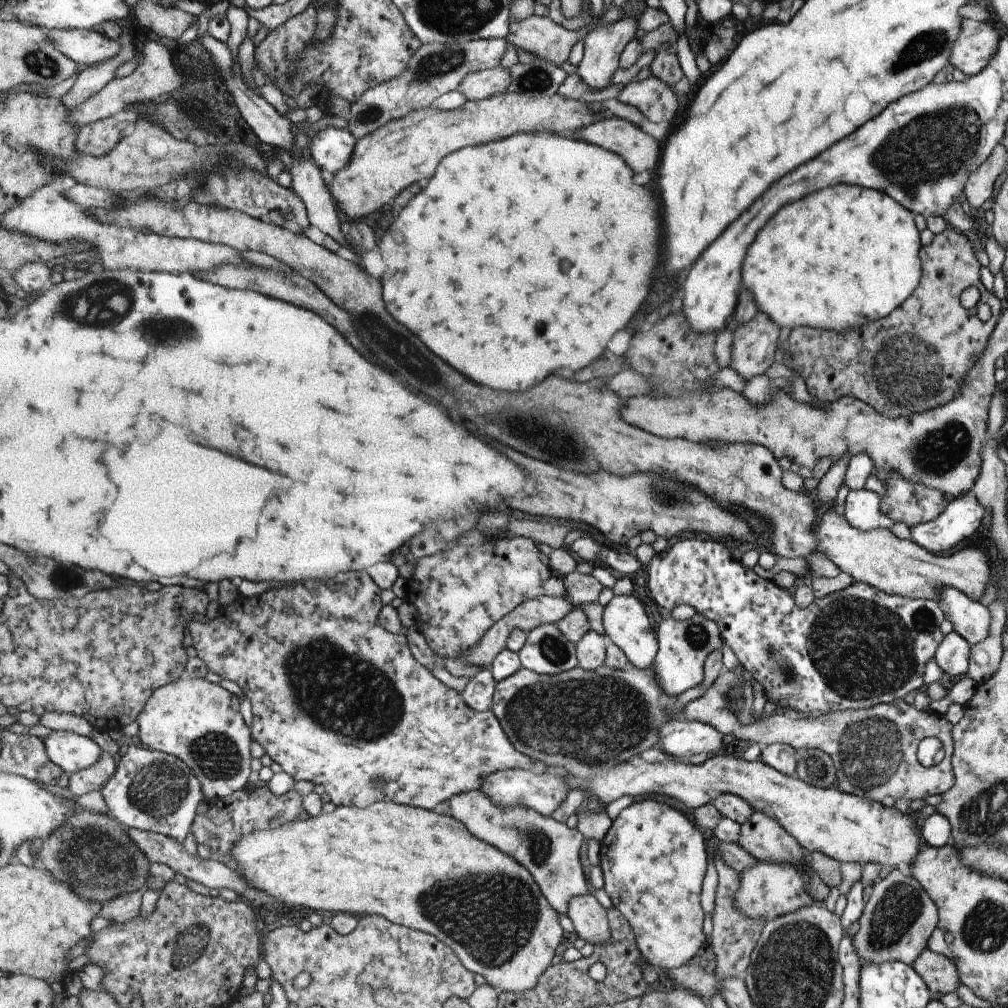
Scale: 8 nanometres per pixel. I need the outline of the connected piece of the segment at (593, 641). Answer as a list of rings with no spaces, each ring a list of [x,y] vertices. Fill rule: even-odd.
[[[585,632],[583,638],[575,642],[575,658],[577,668],[585,672],[593,672],[599,666],[605,666],[605,648],[609,644],[607,636],[601,636],[597,632]]]

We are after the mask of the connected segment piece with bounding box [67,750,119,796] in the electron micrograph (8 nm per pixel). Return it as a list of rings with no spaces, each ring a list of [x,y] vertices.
[[[103,750],[101,758],[93,766],[69,776],[71,782],[69,782],[67,788],[71,790],[73,796],[85,796],[85,794],[91,794],[91,792],[101,792],[103,786],[113,778],[113,774],[119,766],[117,762],[119,762],[117,756]]]

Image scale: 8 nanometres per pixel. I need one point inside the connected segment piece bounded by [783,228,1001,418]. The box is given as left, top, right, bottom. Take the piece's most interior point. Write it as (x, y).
(913, 360)

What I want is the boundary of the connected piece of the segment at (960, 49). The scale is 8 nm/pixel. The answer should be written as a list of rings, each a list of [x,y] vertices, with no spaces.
[[[961,20],[957,38],[949,48],[947,62],[965,74],[965,78],[975,76],[985,68],[997,48],[999,34],[989,22]]]

